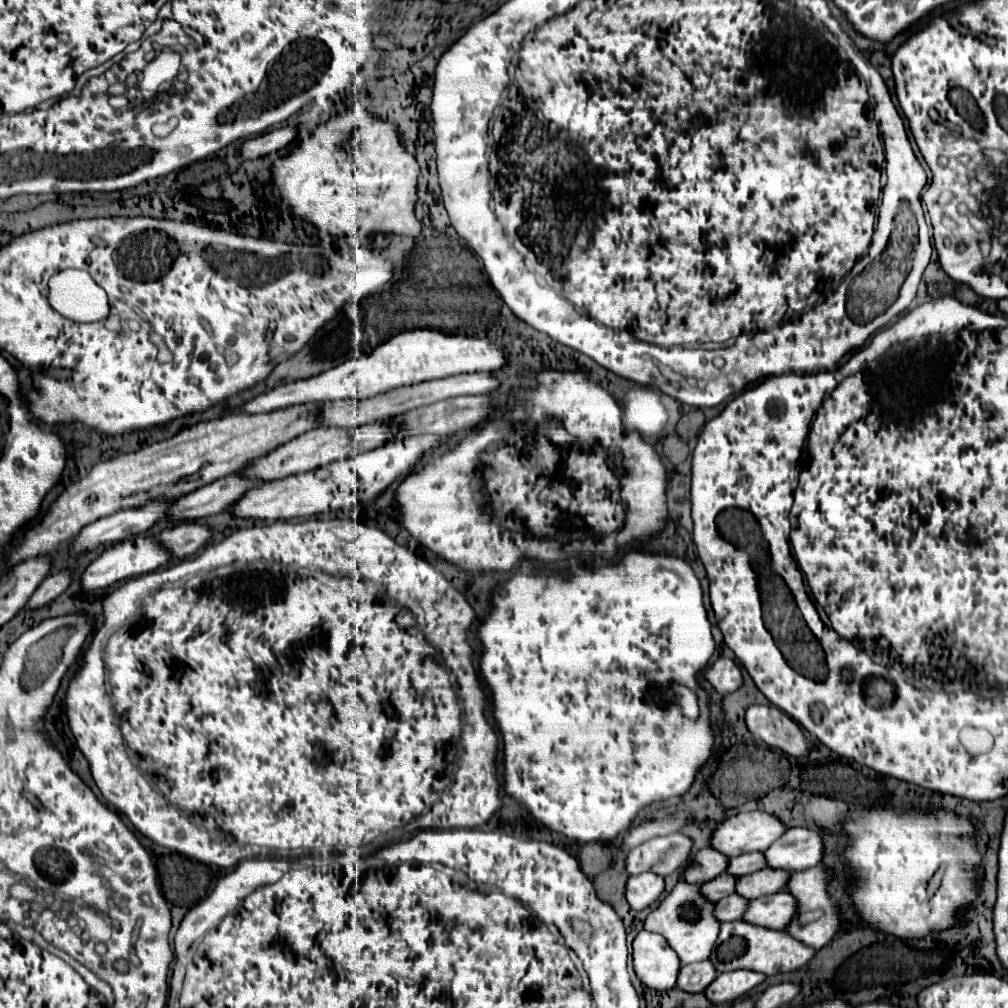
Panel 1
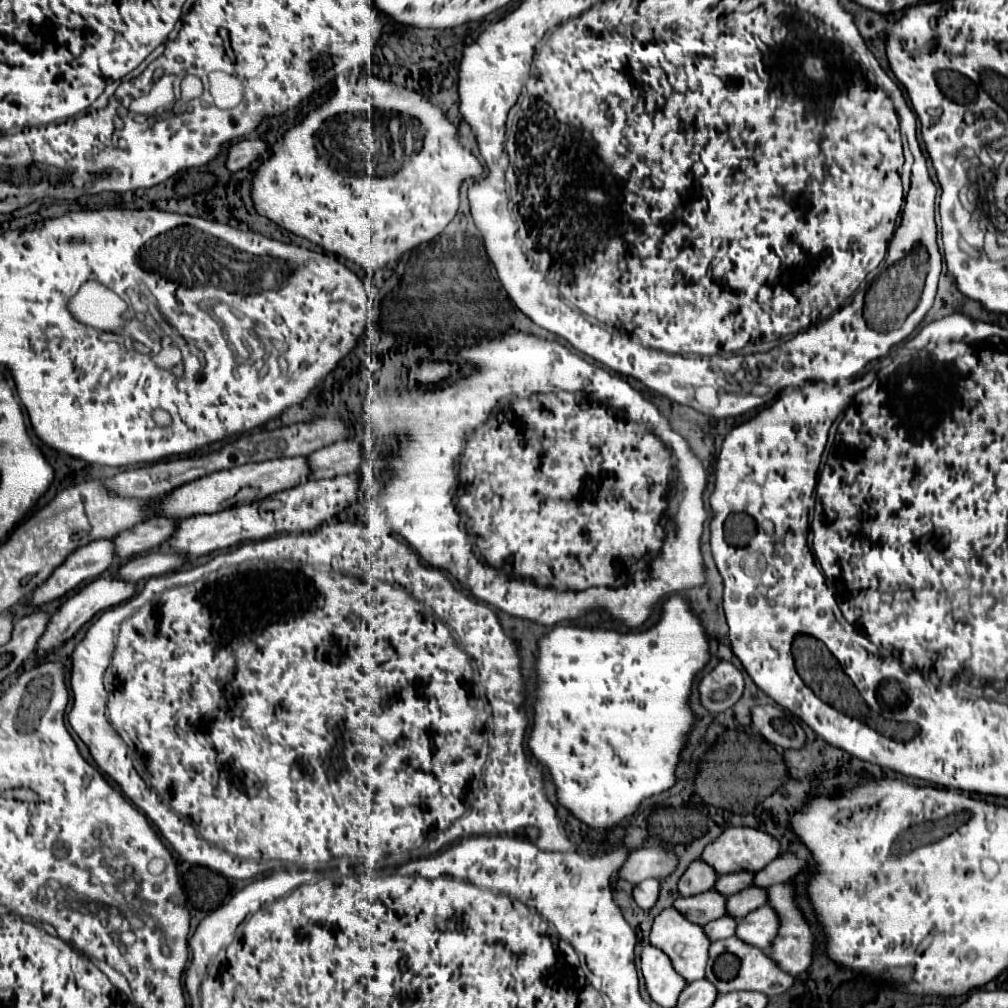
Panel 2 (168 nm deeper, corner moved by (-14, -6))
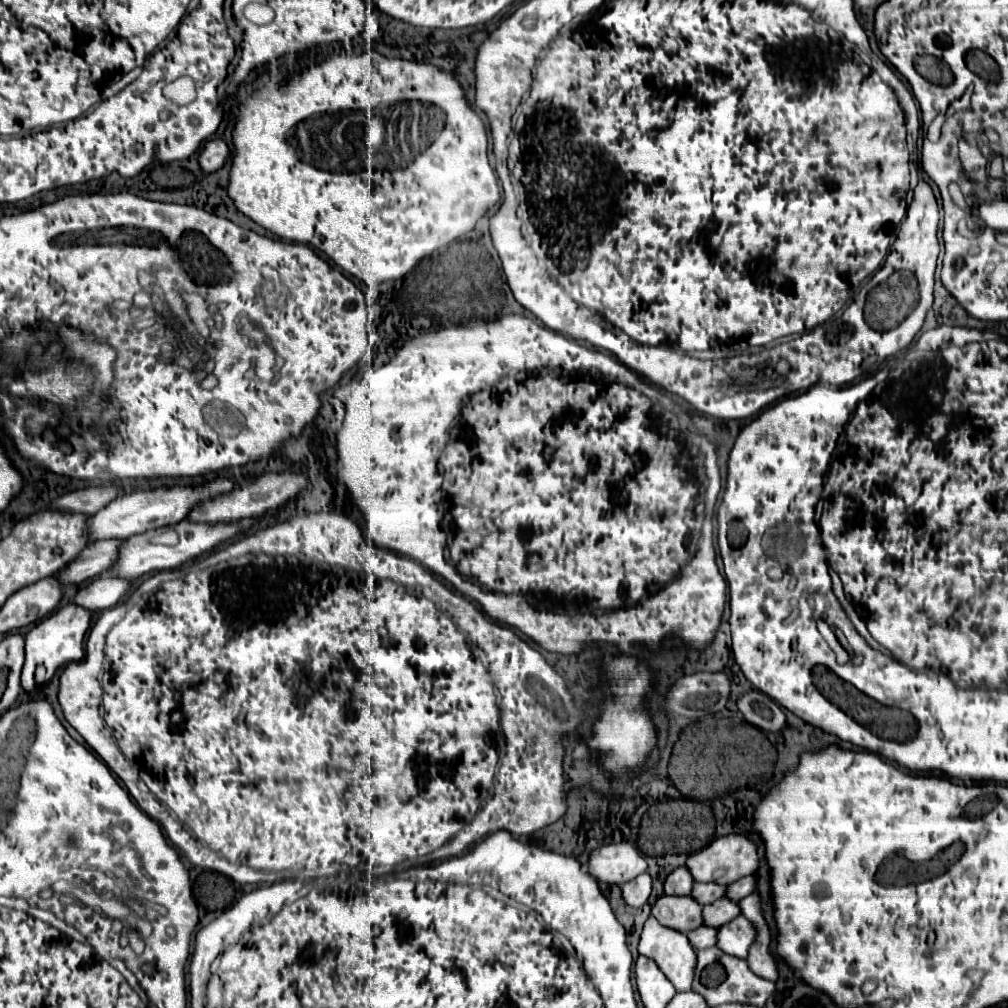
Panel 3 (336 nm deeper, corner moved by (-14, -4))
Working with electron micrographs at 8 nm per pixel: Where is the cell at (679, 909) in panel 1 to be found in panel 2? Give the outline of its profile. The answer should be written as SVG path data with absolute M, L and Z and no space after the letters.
M674 906L662 910L654 918L654 924L652 924L652 930L650 930L650 944L662 948L670 956L672 966L676 968L678 974L684 974L686 982L694 982L694 980L698 980L706 974L708 950L710 950L712 942L710 942L708 934L704 932L704 928L700 924L686 920L686 916L680 910L676 910Z

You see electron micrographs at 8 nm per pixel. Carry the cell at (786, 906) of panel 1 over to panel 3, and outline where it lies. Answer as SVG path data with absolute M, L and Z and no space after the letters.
M738 916L730 920L730 924L718 928L716 946L730 956L746 958L746 952L752 942L754 942L754 928L744 916Z

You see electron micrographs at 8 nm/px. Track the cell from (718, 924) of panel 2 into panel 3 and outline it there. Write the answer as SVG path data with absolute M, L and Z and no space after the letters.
M698 926L694 932L688 934L688 940L692 944L694 950L704 950L716 944L716 930L714 928L706 928L706 926Z

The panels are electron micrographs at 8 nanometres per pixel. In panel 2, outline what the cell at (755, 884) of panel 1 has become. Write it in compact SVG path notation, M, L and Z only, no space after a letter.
M748 886L746 890L740 890L738 894L732 894L726 902L728 912L734 914L734 918L744 918L748 912L760 908L766 904L766 888L760 886Z

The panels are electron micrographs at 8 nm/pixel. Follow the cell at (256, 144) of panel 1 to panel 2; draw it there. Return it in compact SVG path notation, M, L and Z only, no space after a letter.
M242 140L228 150L226 166L230 172L238 172L242 168L248 168L256 160L262 160L266 152L268 152L266 140Z

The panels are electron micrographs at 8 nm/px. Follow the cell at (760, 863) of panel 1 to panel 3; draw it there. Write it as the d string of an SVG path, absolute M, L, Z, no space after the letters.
M694 884L690 896L698 904L704 906L704 904L712 904L714 900L722 898L724 896L724 890L726 890L726 886L720 886L720 884Z

